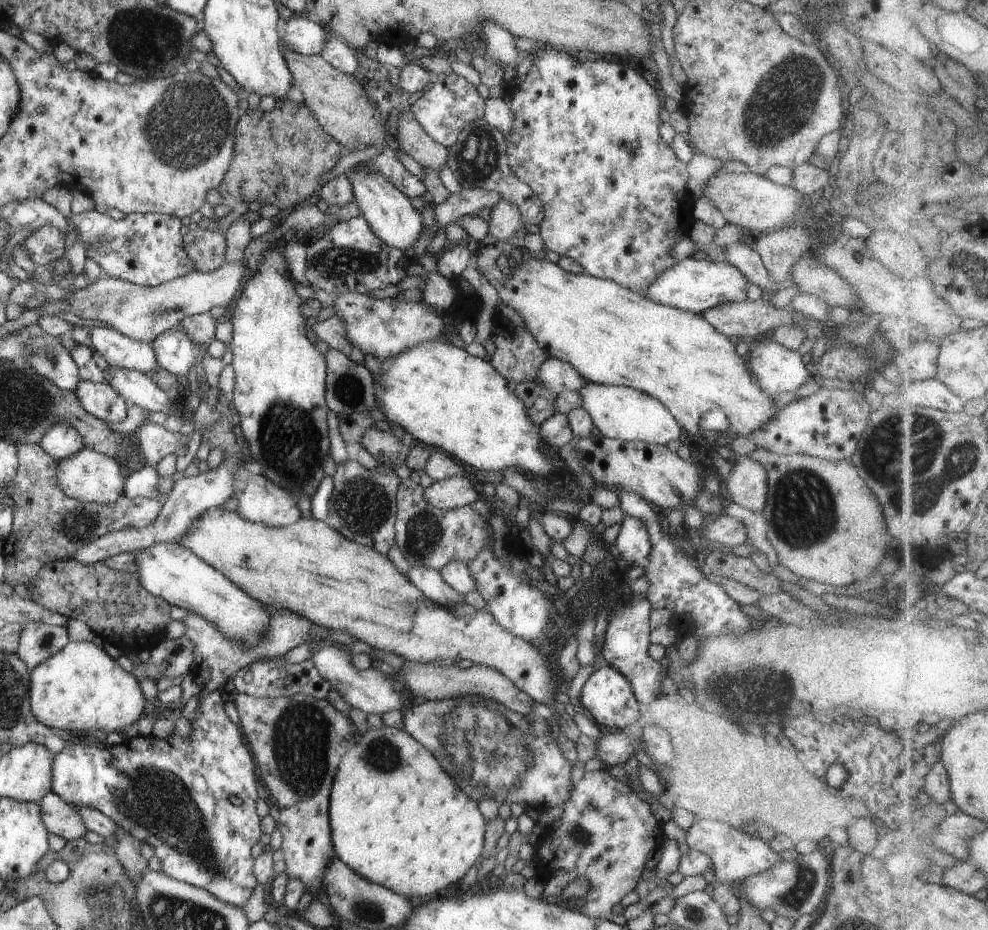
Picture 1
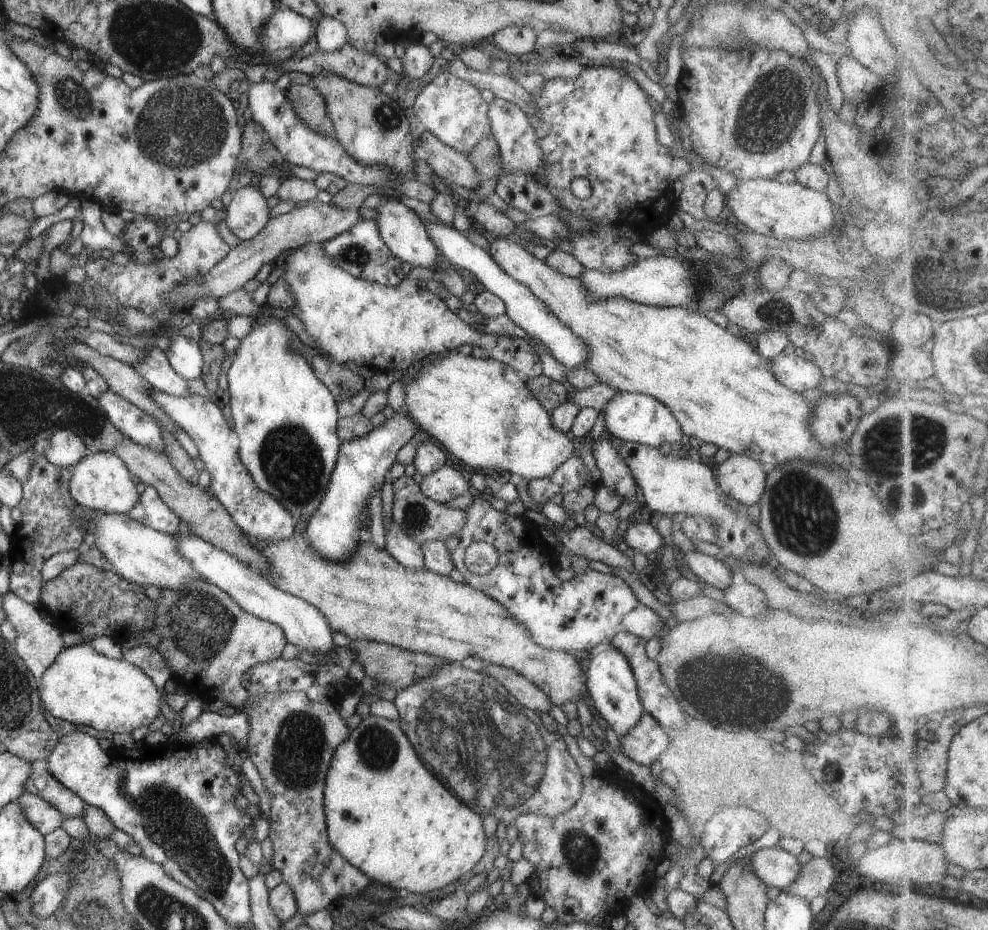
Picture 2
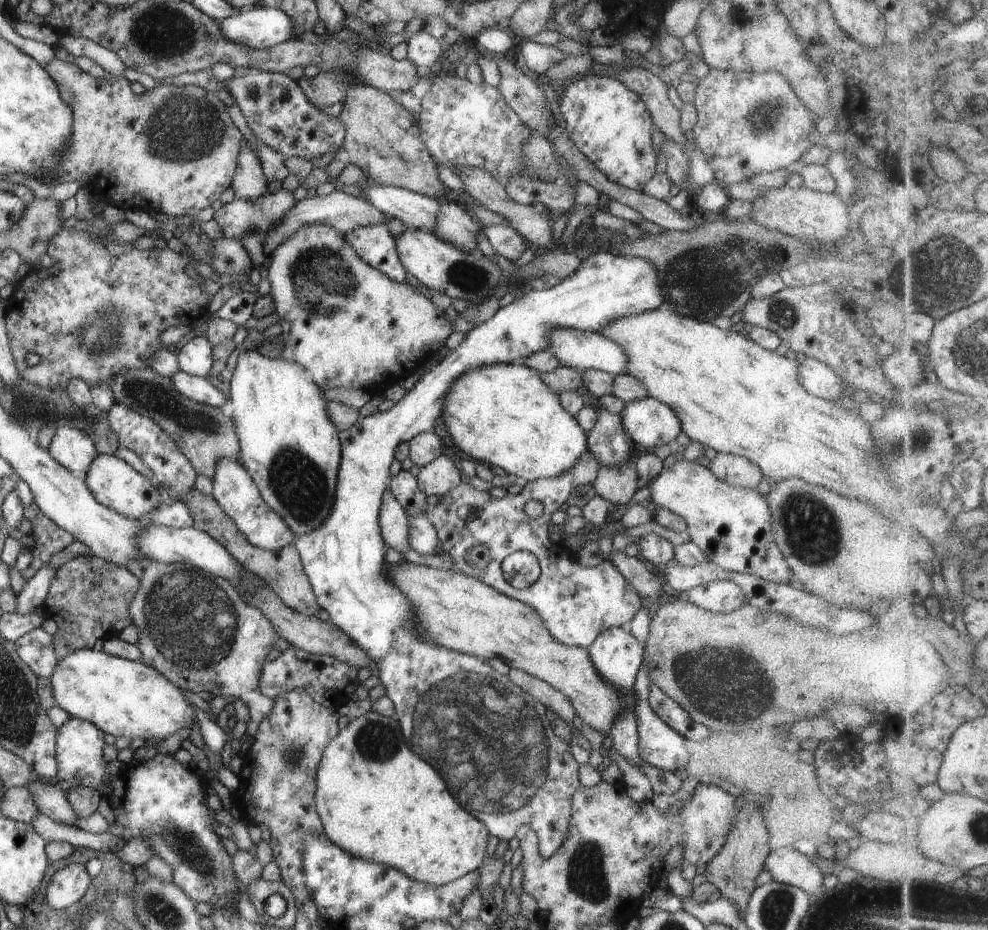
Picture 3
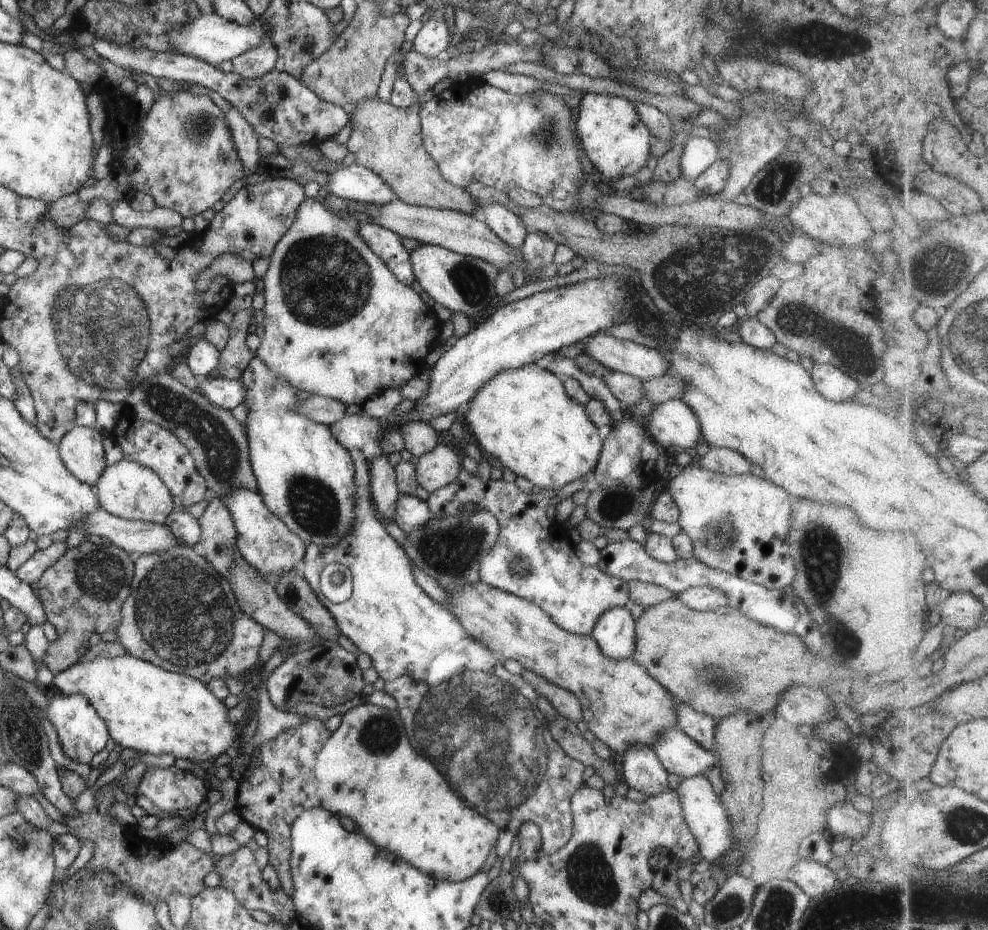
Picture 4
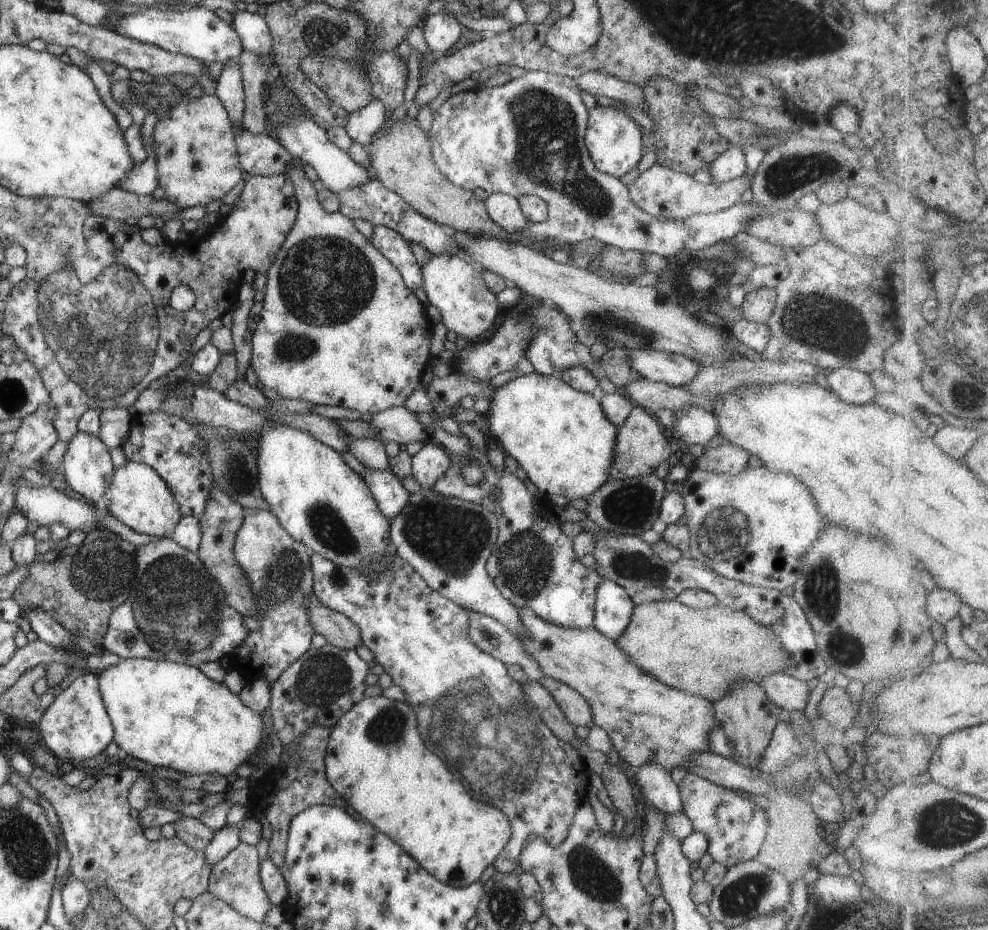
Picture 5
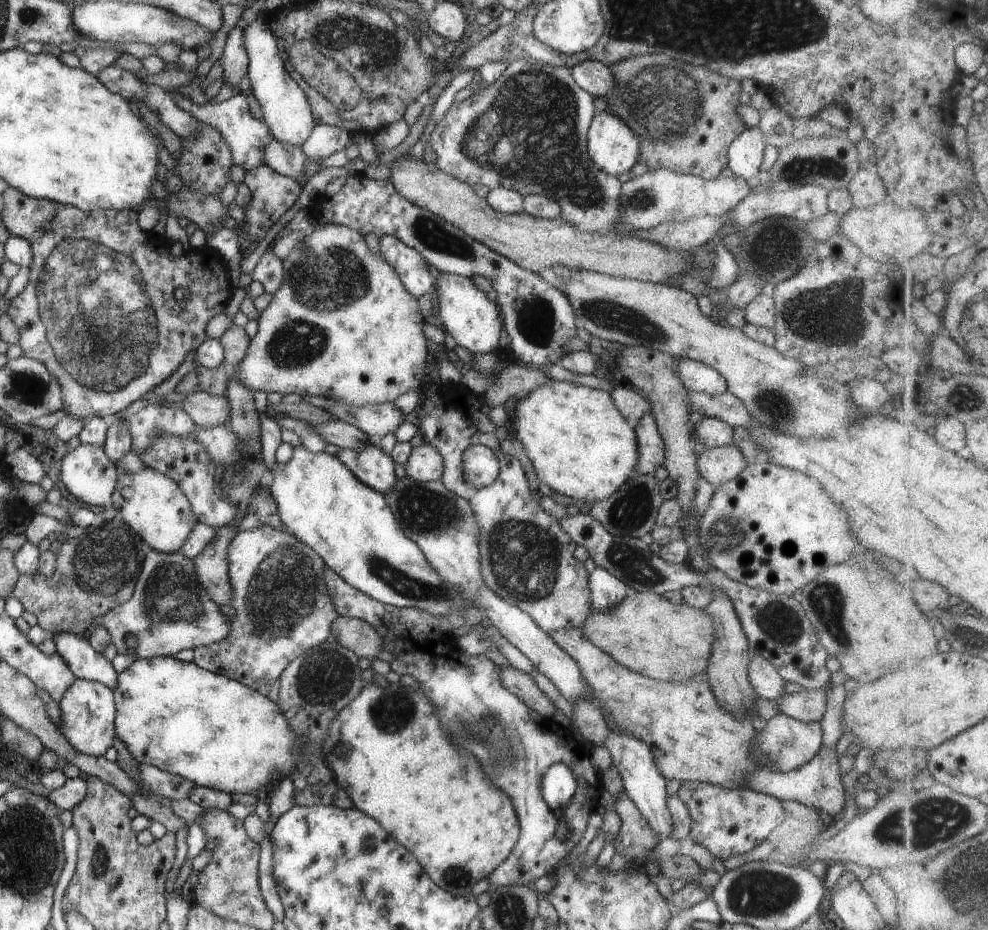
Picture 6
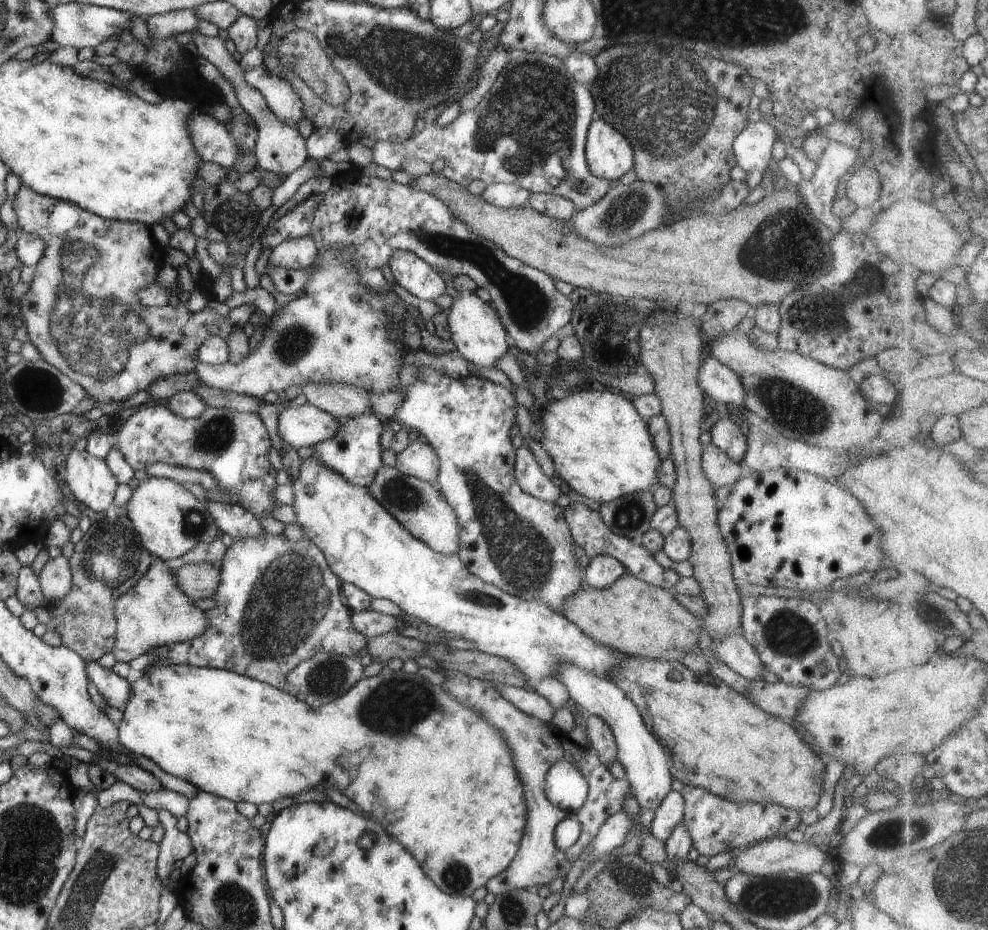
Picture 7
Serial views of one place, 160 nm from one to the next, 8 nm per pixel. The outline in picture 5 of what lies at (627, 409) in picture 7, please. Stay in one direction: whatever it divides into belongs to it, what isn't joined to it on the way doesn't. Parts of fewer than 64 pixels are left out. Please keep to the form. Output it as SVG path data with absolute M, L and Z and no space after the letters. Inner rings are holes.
M536 371L518 375L513 380L499 386L489 402L485 414L487 432L495 437L499 449L517 461L519 474L537 487L543 498L550 495L563 496L567 500L586 499L608 479L609 466L613 460L613 444L617 438L617 428L607 419L597 394L577 392L555 375L541 375Z

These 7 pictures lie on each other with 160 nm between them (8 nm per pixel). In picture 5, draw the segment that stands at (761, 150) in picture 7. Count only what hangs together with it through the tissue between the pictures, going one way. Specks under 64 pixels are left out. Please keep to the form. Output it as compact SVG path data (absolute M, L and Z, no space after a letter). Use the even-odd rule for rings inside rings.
M729 146L708 164L706 170L713 181L719 183L741 176L746 172L744 152L735 146Z

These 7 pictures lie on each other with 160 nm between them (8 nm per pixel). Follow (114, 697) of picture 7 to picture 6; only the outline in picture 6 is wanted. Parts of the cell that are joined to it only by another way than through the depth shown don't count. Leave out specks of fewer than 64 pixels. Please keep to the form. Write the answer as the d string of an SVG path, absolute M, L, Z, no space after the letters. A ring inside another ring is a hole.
M63 631L52 634L51 638L55 644L55 652L61 654L61 660L69 666L75 679L99 682L113 690L117 684L113 662L95 652L85 638Z

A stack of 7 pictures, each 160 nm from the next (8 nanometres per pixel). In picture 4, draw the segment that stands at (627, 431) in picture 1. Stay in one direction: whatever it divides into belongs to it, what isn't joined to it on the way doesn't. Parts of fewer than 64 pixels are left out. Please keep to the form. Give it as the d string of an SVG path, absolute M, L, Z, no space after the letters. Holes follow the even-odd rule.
M680 399L653 405L645 418L644 428L664 451L669 446L694 448L702 440L697 414Z

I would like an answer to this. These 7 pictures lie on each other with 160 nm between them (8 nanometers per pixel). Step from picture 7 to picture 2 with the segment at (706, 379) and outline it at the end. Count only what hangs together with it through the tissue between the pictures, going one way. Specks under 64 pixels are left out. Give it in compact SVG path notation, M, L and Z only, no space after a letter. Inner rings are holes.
M435 222L422 223L434 246L447 258L451 266L459 266L459 268L465 268L467 272L471 272L474 278L479 280L486 290L491 292L491 294L495 294L504 302L505 314L513 324L522 328L527 335L541 341L545 348L547 348L547 352L565 369L582 366L586 355L586 344L583 340L575 336L564 324L561 324L551 314L551 311L545 304L539 298L534 297L533 293L526 286L516 283L509 275L506 275L494 263L491 255L481 242L473 245L469 238L467 240L463 234L460 234L452 226L435 224Z

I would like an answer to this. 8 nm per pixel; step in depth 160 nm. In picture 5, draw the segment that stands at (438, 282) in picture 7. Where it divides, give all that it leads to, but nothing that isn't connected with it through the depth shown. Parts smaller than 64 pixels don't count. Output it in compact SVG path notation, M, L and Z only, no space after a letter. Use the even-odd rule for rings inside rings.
M385 226L373 227L371 246L399 272L403 284L409 291L422 287L421 268L417 266L410 243Z

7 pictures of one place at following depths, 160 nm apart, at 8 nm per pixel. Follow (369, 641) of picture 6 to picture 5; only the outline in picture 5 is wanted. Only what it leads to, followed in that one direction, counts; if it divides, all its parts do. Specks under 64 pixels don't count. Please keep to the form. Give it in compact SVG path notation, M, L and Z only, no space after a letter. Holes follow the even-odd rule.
M311 593L310 600L305 600L310 611L311 623L316 634L320 634L331 646L339 649L355 650L360 643L358 627L342 613L335 612L315 598Z

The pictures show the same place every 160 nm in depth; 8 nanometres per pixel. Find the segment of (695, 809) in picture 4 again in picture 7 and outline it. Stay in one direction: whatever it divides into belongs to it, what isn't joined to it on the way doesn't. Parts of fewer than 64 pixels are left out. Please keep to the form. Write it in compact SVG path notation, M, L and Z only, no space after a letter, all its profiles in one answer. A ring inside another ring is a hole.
M683 785L679 794L684 801L683 821L691 838L691 847L708 858L763 839L785 837L786 832L801 824L797 811L773 804L732 802L689 785Z

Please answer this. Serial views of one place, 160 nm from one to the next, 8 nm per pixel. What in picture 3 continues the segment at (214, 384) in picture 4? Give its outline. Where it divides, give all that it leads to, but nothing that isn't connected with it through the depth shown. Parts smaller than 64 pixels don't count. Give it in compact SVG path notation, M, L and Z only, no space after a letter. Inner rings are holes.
M177 369L168 376L172 387L179 394L210 407L220 407L226 400L223 393L214 388L204 377L194 377Z

